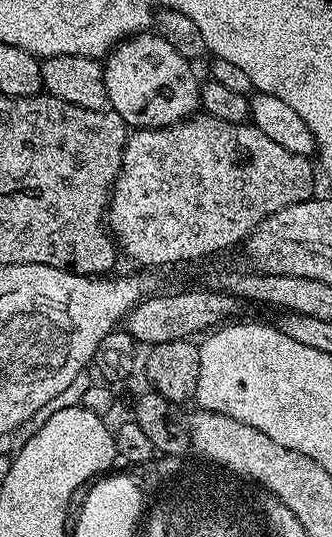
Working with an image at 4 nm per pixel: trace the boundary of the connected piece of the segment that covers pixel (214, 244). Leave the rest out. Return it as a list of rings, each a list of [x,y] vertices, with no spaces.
[[[194,114],[187,120],[181,120],[166,128],[138,128],[125,141],[125,153],[117,180],[113,184],[113,195],[109,197],[109,211],[107,213],[107,224],[111,229],[111,235],[120,251],[125,252],[137,264],[150,264],[157,268],[160,264],[181,264],[184,260],[201,260],[204,256],[213,256],[232,244],[244,241],[271,214],[283,210],[283,206],[291,206],[295,202],[303,202],[314,195],[313,192],[313,168],[310,157],[290,154],[283,150],[263,134],[263,130],[254,128],[252,123],[232,124],[223,122],[220,118]]]

